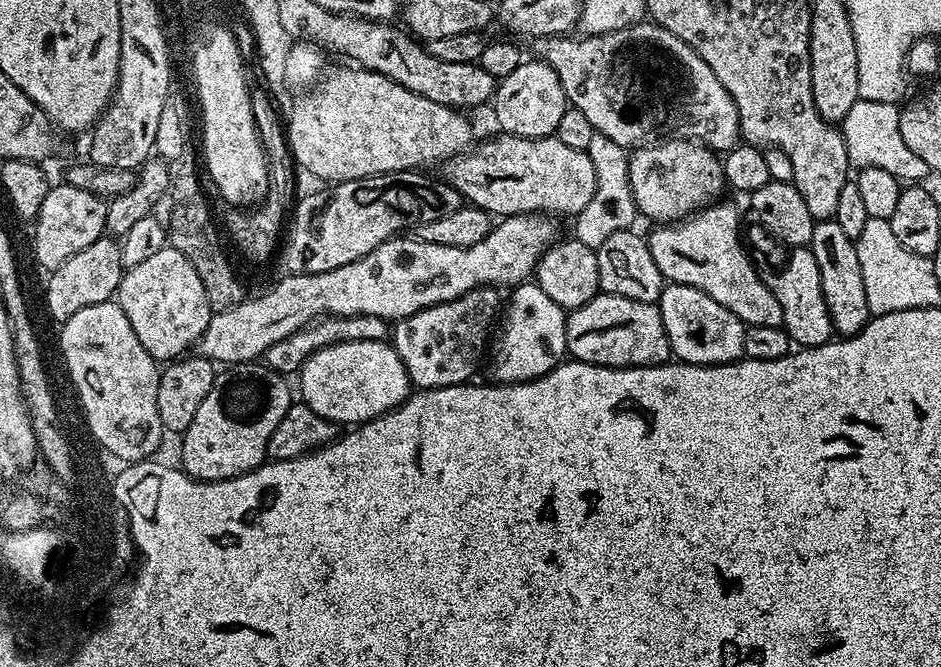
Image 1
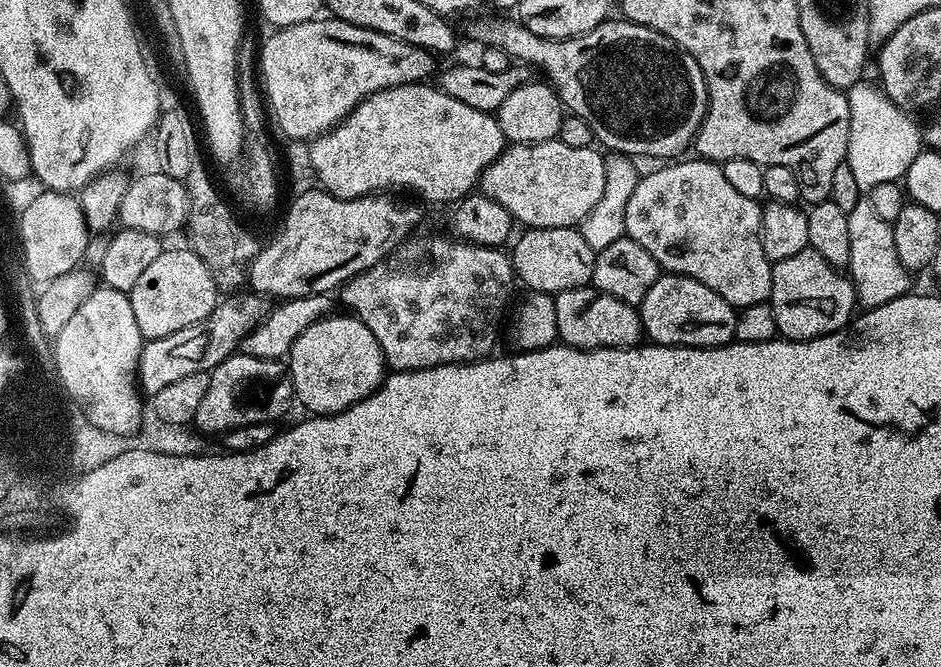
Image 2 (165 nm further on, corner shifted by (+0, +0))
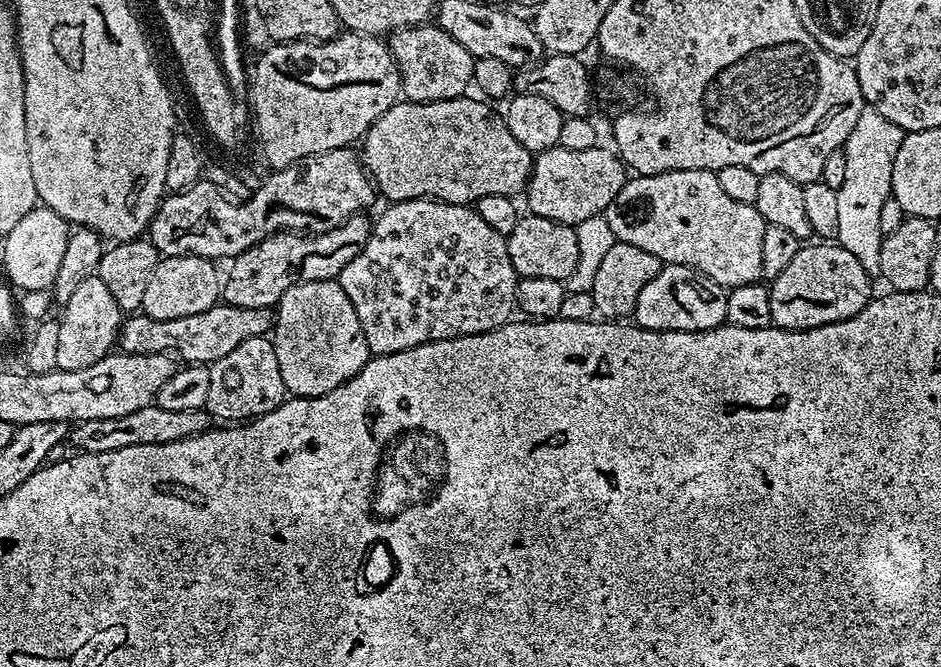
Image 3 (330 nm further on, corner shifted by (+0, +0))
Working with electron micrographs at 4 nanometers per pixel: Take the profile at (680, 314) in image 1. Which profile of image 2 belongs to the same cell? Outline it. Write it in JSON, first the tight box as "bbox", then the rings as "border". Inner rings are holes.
{"bbox":[638,274,737,348],"border":[[[661,274],[639,304],[638,313],[643,335],[653,344],[718,348],[720,344],[733,343],[736,334],[737,309],[714,294],[710,286],[689,276]]]}

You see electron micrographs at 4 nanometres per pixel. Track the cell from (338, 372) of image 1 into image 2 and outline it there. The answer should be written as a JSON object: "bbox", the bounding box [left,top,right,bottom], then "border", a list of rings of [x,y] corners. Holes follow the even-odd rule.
{"bbox":[286,314,386,414],"border":[[[327,314],[302,330],[286,357],[295,399],[312,414],[335,414],[354,406],[380,387],[386,376],[378,338],[355,314]]]}

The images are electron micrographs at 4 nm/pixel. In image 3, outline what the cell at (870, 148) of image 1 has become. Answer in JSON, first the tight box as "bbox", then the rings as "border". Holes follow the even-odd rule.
{"bbox":[836,106,906,278],"border":[[[866,106],[842,149],[846,158],[846,178],[836,192],[838,194],[838,234],[836,240],[843,248],[850,250],[850,254],[854,254],[854,258],[858,258],[858,262],[862,262],[862,266],[873,278],[880,276],[880,247],[886,235],[880,229],[878,218],[882,215],[882,202],[889,200],[892,194],[892,163],[898,154],[898,146],[902,146],[905,135],[906,133],[898,126],[894,126],[894,122],[890,122],[890,118],[882,118],[879,108]]]}

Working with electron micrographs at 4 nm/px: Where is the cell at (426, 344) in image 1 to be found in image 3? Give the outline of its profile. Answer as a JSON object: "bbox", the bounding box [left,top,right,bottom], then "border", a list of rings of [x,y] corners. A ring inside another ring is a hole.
{"bbox":[338,198,517,356],"border":[[[427,198],[423,200],[402,200],[393,203],[388,206],[388,209],[381,214],[380,217],[375,217],[372,233],[370,238],[366,242],[366,246],[362,250],[362,254],[358,254],[358,258],[354,258],[354,262],[350,262],[344,269],[340,271],[338,282],[342,286],[342,290],[346,294],[346,298],[350,298],[350,302],[354,306],[354,314],[358,314],[358,322],[362,322],[362,334],[366,334],[366,346],[368,347],[369,353],[372,356],[389,356],[390,354],[398,354],[399,352],[405,352],[411,348],[417,348],[423,344],[430,344],[432,342],[438,342],[439,340],[453,340],[456,336],[481,336],[483,332],[493,332],[495,328],[500,328],[504,324],[509,323],[513,319],[512,312],[517,311],[516,306],[516,282],[517,282],[516,271],[514,266],[510,262],[510,254],[508,253],[508,241],[502,234],[498,234],[498,230],[490,230],[490,226],[486,226],[486,222],[482,222],[479,212],[473,210],[468,206],[457,206],[454,204],[444,204],[440,200],[429,200]]]}

